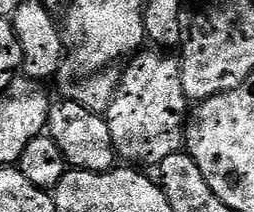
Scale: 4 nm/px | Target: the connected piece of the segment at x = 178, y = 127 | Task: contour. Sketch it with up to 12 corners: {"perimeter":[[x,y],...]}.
{"perimeter":[[145,49],[105,110],[116,154],[157,167],[186,140],[182,62]]}

